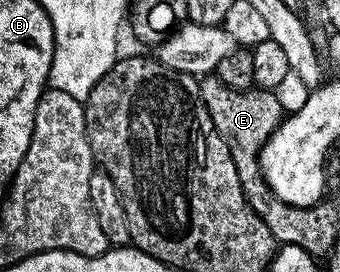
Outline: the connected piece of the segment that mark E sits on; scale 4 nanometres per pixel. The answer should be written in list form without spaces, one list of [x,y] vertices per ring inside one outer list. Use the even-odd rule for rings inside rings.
[[[207,74],[199,80],[199,96],[203,105],[209,110],[209,118],[213,118],[213,126],[221,134],[221,138],[231,148],[233,166],[237,166],[237,178],[241,178],[241,190],[249,202],[249,206],[261,218],[267,220],[267,212],[271,208],[278,208],[275,196],[267,196],[268,184],[265,182],[263,172],[259,169],[259,152],[265,142],[277,131],[285,119],[281,102],[271,90],[233,90],[221,82],[214,74]]]

